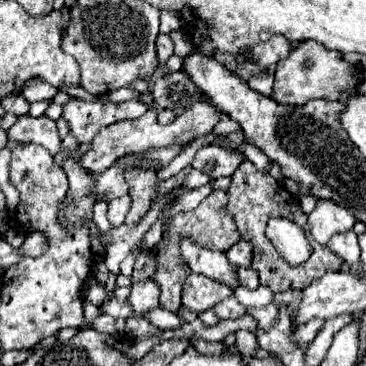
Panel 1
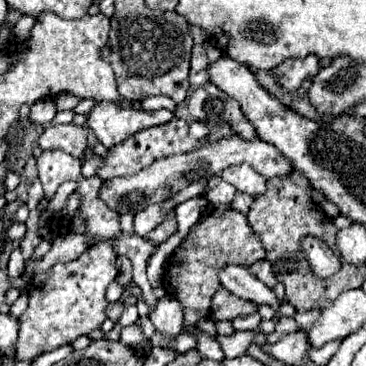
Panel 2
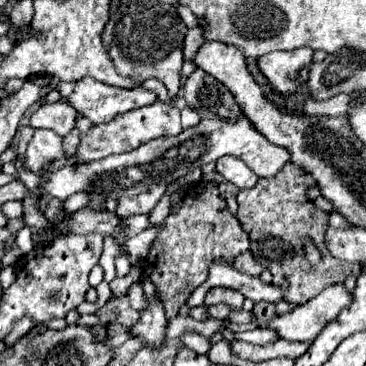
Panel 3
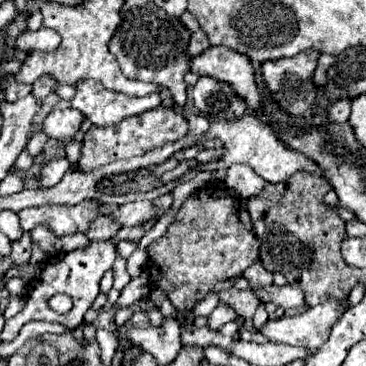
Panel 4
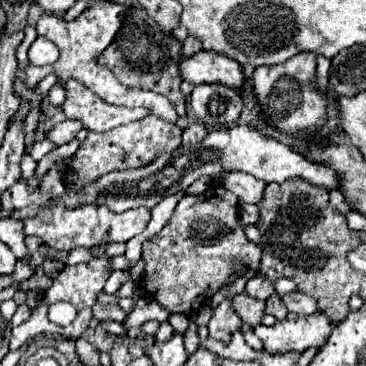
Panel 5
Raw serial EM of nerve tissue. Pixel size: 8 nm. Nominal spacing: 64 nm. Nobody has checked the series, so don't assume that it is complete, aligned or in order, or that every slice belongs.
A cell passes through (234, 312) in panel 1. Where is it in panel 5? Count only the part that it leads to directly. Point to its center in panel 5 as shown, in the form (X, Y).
(225, 321)

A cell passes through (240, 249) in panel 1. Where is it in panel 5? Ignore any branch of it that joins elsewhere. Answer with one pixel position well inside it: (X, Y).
(260, 288)

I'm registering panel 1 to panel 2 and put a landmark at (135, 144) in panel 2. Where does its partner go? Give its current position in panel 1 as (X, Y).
(104, 135)

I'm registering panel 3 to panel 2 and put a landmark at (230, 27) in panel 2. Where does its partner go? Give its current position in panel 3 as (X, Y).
(227, 14)

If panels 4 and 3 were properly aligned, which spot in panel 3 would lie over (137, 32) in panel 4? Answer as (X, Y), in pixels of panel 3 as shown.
(130, 26)

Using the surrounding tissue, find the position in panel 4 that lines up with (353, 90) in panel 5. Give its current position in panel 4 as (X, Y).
(356, 88)

